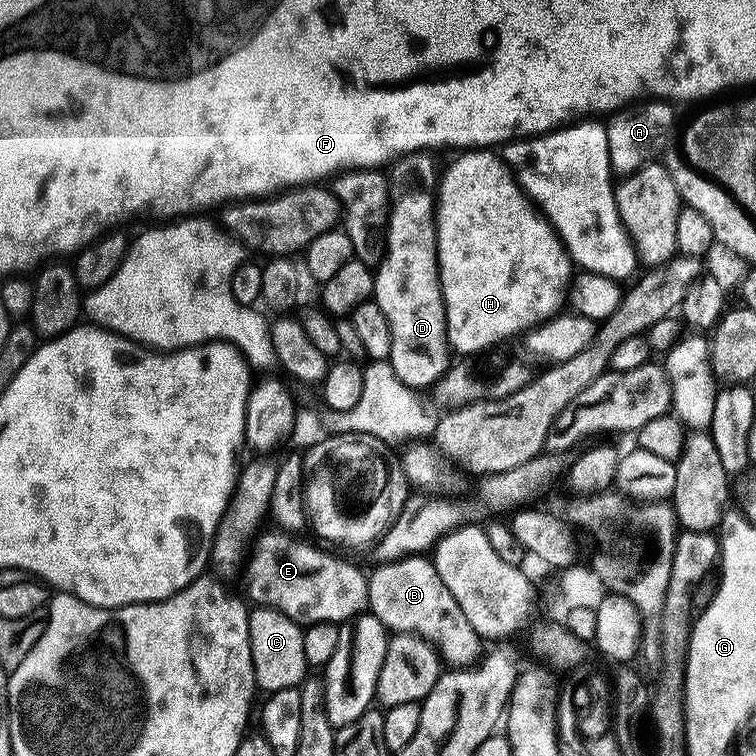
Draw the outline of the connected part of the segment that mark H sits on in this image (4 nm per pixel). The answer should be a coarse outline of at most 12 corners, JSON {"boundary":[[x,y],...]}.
{"boundary":[[464,150],[440,182],[453,353],[561,311],[574,265],[513,169]]}

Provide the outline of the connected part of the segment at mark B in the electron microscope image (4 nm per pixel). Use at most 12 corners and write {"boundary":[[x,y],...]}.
{"boundary":[[427,555],[367,573],[368,608],[393,633],[431,641],[452,666],[481,659]]}

